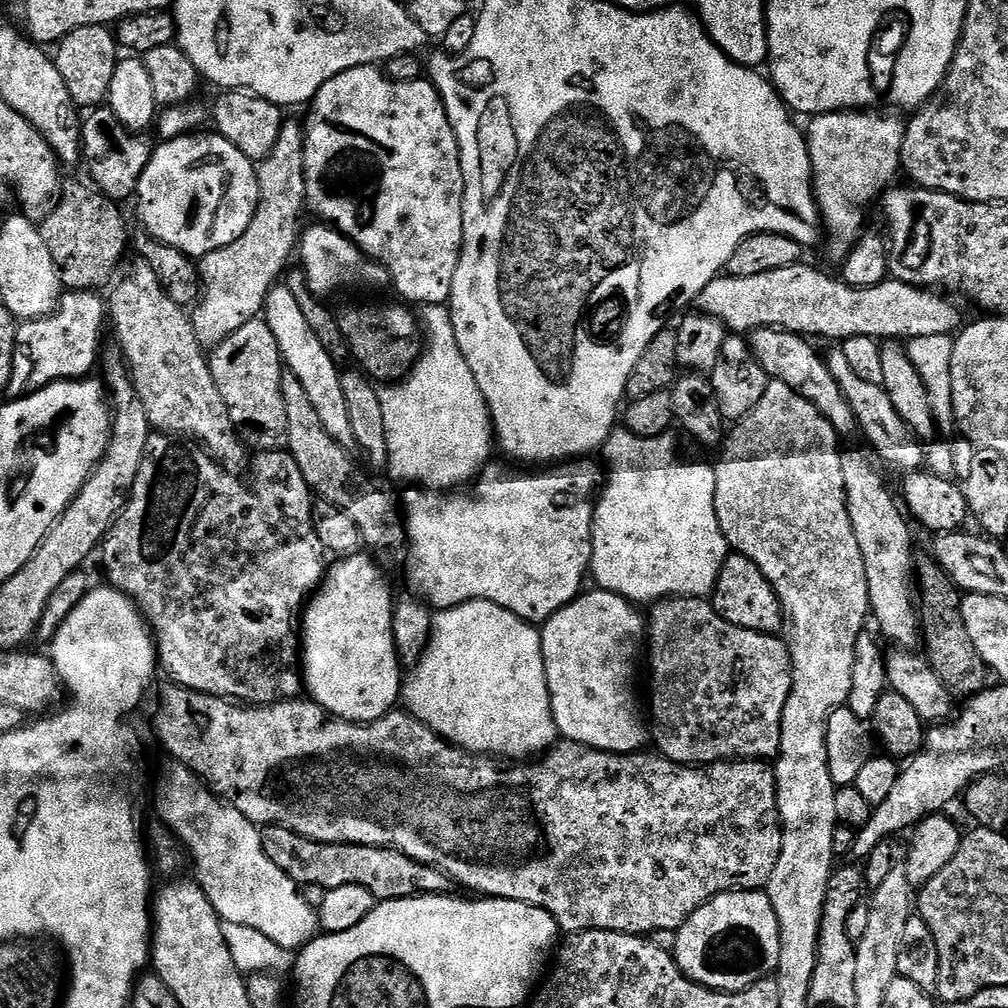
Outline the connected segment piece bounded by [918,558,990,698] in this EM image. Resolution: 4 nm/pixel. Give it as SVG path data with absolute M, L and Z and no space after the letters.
M935 559L919 561L918 564L918 611L922 625L922 644L926 651L926 659L932 669L942 678L946 690L954 698L971 698L983 692L990 684L988 663L974 650L974 642L970 642L970 633L966 631L966 621L962 618L961 589L936 563Z

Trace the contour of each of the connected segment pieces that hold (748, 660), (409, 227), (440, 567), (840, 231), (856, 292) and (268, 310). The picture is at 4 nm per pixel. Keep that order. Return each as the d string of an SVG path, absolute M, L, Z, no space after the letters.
M674 596L667 600L657 600L651 605L652 617L646 620L646 656L652 667L652 720L650 716L650 740L656 743L655 751L666 760L675 764L703 766L706 764L723 764L730 760L762 760L771 761L780 755L780 731L782 730L782 714L786 710L786 702L792 693L792 659L788 653L788 645L779 635L767 636L754 630L746 630L742 626L734 626L717 614L707 599L698 596Z
M367 64L346 70L318 90L316 97L310 101L307 109L308 121L303 121L304 129L304 203L307 211L313 212L317 221L323 222L336 231L341 232L347 240L357 244L365 256L373 259L388 272L391 287L401 301L409 305L427 306L429 304L447 305L452 298L454 274L458 270L460 251L464 245L464 227L462 214L464 213L464 175L460 165L460 147L456 141L454 130L450 126L450 118L446 114L446 106L440 97L440 91L433 86L431 79L421 78L414 82L394 82L387 71Z
M573 458L561 463L559 466L549 467L547 470L520 470L524 472L511 472L510 469L503 468L502 465L492 462L485 467L475 483L467 490L436 491L425 490L419 486L409 487L407 489L408 493L404 496L404 508L402 504L402 516L406 521L408 584L412 587L413 594L411 593L411 595L419 598L423 603L436 610L453 608L471 600L494 602L498 606L510 610L510 614L527 620L533 626L543 625L545 620L549 620L558 610L562 610L570 601L575 600L577 596L581 595L582 589L585 587L585 585L583 586L584 576L586 580L592 562L592 514L594 511L594 497L597 495L598 489L602 484L602 468L599 463L597 464L592 461L592 458Z
M853 110L851 112L827 112L821 116L811 117L806 124L808 153L812 163L812 191L816 193L816 207L820 213L823 231L832 241L828 252L842 262L850 250L860 241L865 231L864 203L886 192L896 175L901 175L900 151L904 141L905 121L891 116L888 112L877 110Z
M801 262L786 266L786 270L769 270L766 274L754 274L754 278L734 278L721 274L698 294L695 307L703 315L720 320L732 334L751 334L759 328L784 328L805 338L821 336L824 340L843 342L850 338L874 338L884 342L907 342L914 338L930 338L930 334L952 336L961 327L960 308L951 295L931 288L916 288L901 280L885 278L878 286L852 288L843 279L827 276L812 264Z
M277 286L268 291L268 301L264 303L263 319L267 320L270 330L280 347L280 358L284 361L287 371L302 382L306 395L318 413L322 426L326 426L326 434L334 438L343 448L352 450L356 448L354 430L350 430L350 414L346 414L346 398L342 394L342 375L337 361L322 350L322 342L318 342L318 334L310 330L310 322L306 322L306 314L298 306L298 295L288 288Z

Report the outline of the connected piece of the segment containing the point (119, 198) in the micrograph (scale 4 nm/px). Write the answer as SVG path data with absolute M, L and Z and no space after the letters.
M107 106L91 109L83 117L80 126L82 164L88 167L93 180L91 183L101 194L117 202L131 201L135 197L138 182L154 151L153 141L148 141L148 138L147 135L137 134L122 126L122 122L118 122L118 118Z

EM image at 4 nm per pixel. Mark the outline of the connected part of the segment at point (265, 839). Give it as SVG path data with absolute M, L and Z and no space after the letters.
M269 824L260 833L262 838L262 850L266 850L266 858L278 866L297 885L313 884L323 888L337 888L338 886L366 886L370 894L377 901L405 900L411 896L434 896L449 891L450 881L448 875L439 872L437 868L431 868L417 860L411 860L406 854L395 852L393 848L371 848L361 844L323 844L317 840L308 840L305 836L299 836L294 830L280 828L276 824Z

